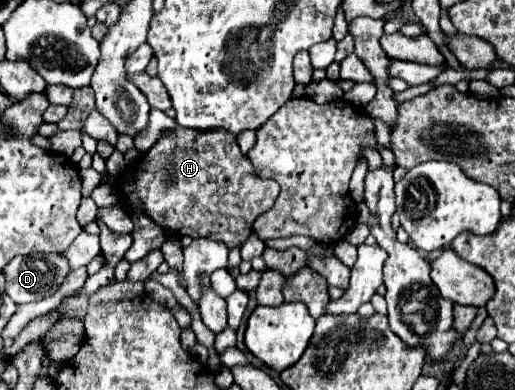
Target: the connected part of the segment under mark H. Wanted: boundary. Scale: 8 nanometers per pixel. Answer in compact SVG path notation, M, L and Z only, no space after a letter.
M176 125L162 133L162 137L154 143L150 151L146 151L136 165L128 167L116 179L116 193L126 201L126 207L136 211L144 211L156 223L162 223L162 229L176 233L176 235L190 235L190 237L208 237L220 239L228 247L240 245L252 231L252 223L264 211L268 211L276 197L278 197L278 183L274 179L262 179L256 175L252 161L242 155L236 135L230 131L192 131L190 127Z

